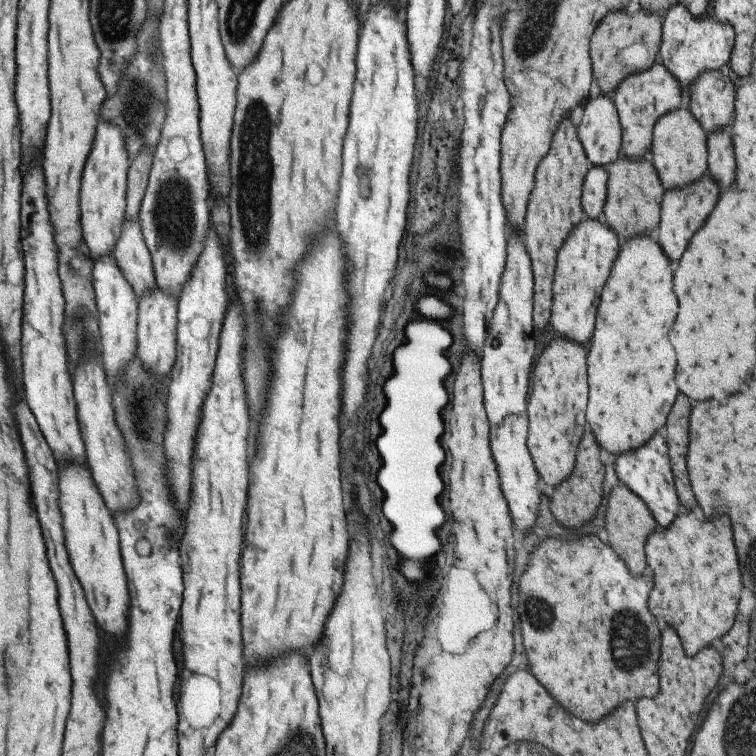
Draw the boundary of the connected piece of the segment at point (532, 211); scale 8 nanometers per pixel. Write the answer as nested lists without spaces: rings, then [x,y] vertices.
[[[562,119],[555,136],[551,140],[551,148],[547,156],[539,162],[535,172],[535,188],[527,202],[525,224],[523,224],[523,244],[529,254],[532,270],[532,323],[535,329],[542,329],[549,322],[549,308],[551,308],[551,280],[553,280],[554,266],[558,248],[573,230],[573,226],[583,219],[580,196],[582,182],[590,164],[583,154],[581,143],[575,126]]]

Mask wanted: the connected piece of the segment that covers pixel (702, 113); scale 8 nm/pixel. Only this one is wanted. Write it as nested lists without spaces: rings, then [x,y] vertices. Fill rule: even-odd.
[[[725,70],[700,75],[688,91],[687,106],[706,136],[725,128],[735,107],[735,91]]]

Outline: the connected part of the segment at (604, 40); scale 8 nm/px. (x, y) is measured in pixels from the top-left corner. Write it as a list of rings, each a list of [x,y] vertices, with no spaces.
[[[625,10],[607,14],[599,28],[595,28],[589,42],[589,56],[593,78],[601,95],[609,96],[619,83],[629,75],[646,71],[657,62],[658,46],[661,41],[660,18],[655,13],[644,13],[641,10],[629,15]]]

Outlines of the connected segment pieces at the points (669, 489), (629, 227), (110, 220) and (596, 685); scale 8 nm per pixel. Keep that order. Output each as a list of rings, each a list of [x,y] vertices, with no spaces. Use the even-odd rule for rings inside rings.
[[[655,434],[645,444],[626,452],[626,454],[616,456],[614,459],[612,466],[619,484],[627,487],[643,501],[658,528],[667,528],[671,524],[671,520],[675,518],[677,504],[680,502],[675,492],[668,448],[664,439],[659,434]]]
[[[620,154],[605,171],[608,177],[601,222],[615,233],[619,246],[623,246],[623,242],[629,240],[629,236],[649,234],[657,226],[662,194],[665,190],[659,182],[653,165],[646,158],[641,161],[630,161]]]
[[[99,119],[96,124],[93,148],[87,156],[87,164],[81,176],[81,192],[79,192],[79,224],[83,232],[83,242],[87,256],[96,261],[100,257],[112,254],[116,240],[119,238],[124,223],[124,202],[126,195],[126,172],[129,160],[123,146],[121,131],[107,121]]]
[[[585,536],[579,538],[571,544],[553,539],[541,542],[537,546],[527,562],[527,570],[523,572],[519,580],[519,592],[517,592],[517,608],[519,608],[519,626],[521,626],[521,636],[523,636],[523,646],[525,646],[525,656],[529,660],[529,672],[535,676],[535,680],[549,692],[549,696],[571,716],[583,720],[583,722],[599,722],[605,714],[609,714],[613,708],[623,704],[625,700],[637,700],[635,696],[647,696],[653,698],[659,692],[657,686],[657,658],[659,658],[659,628],[655,618],[647,612],[647,594],[651,592],[651,580],[647,578],[633,578],[625,564],[615,556],[615,551],[609,546],[602,544],[595,536]]]

